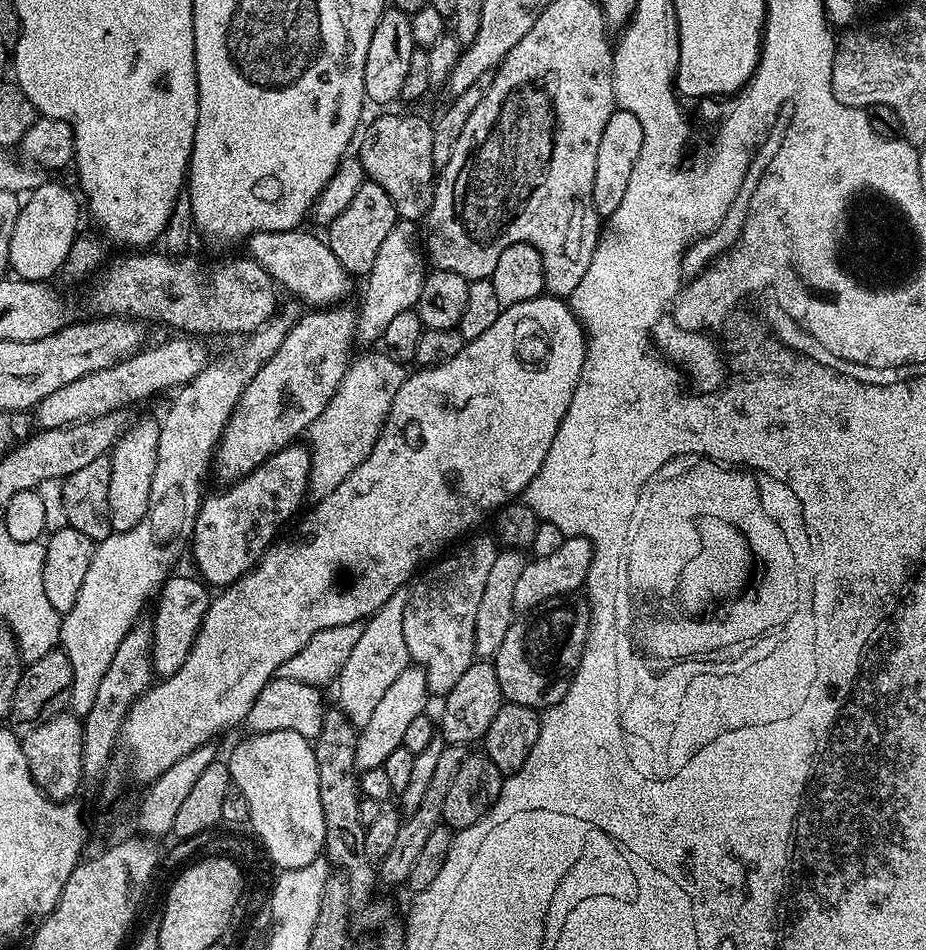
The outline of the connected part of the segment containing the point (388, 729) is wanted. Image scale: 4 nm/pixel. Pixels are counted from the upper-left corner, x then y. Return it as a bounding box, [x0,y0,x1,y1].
[356,666,430,773]

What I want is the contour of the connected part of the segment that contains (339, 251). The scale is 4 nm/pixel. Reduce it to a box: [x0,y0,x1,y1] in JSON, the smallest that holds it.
[326,182,398,277]

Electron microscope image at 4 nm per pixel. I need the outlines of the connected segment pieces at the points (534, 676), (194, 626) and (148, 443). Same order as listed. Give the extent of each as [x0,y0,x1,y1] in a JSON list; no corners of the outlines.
[[494,594,592,710],[150,575,210,678],[110,419,160,532]]

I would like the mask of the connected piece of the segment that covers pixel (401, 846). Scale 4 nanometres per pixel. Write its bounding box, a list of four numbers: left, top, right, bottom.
[378,744,466,885]

